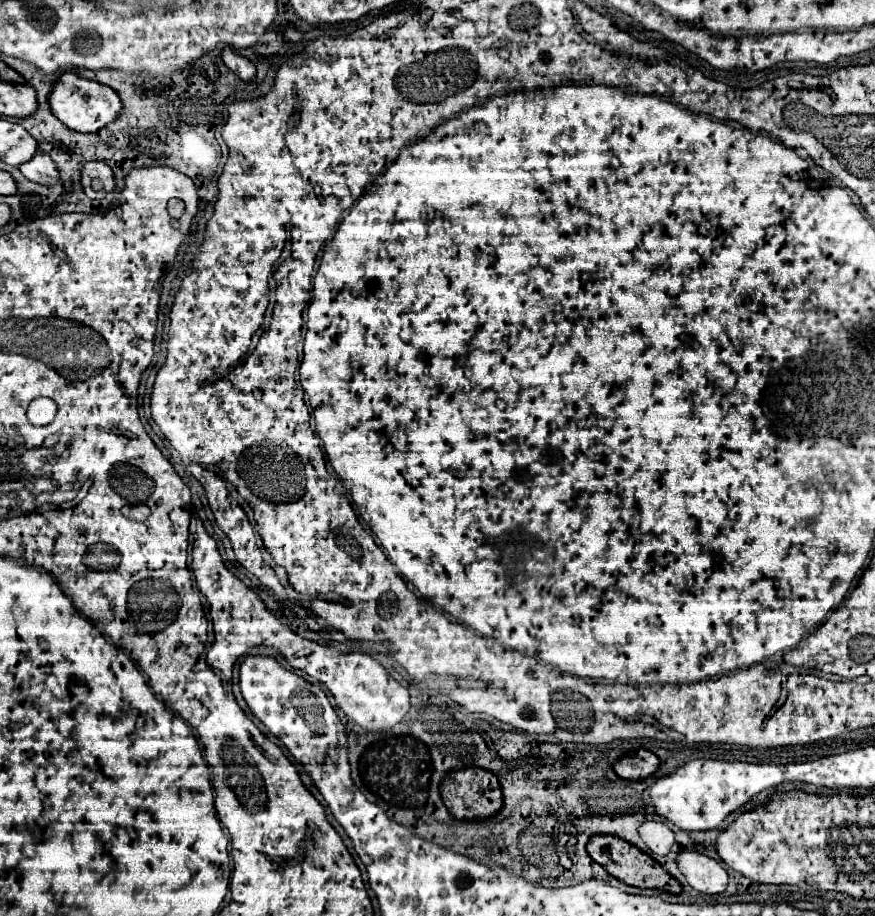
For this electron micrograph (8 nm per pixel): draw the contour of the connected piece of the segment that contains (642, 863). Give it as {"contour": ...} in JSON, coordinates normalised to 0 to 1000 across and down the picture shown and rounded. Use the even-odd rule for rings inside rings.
{"contour":[[[681,912],[672,918],[672,931],[674,936],[686,942],[699,957],[731,968],[731,971],[754,971],[768,977],[777,977],[779,975],[779,966],[775,964],[775,960],[770,960],[752,940],[747,940],[741,931],[731,929],[729,925],[722,925],[718,918],[706,916],[706,914],[697,914],[697,912]]]}

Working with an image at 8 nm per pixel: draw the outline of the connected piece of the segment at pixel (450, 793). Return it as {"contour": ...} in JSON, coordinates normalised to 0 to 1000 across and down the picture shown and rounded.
{"contour":[[[535,837],[535,840],[512,844],[510,850],[505,853],[503,861],[505,861],[505,874],[507,874],[510,883],[521,894],[533,894],[533,896],[535,894],[558,894],[558,892],[567,890],[571,885],[571,881],[576,879],[569,850],[560,842],[553,842],[546,837]]]}

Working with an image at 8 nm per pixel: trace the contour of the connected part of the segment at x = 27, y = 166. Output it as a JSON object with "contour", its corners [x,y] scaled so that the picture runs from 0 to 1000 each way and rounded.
{"contour":[[[43,167],[32,178],[25,178],[23,187],[30,195],[46,200],[46,202],[64,202],[69,198],[69,189],[64,187],[64,178],[59,178],[59,171],[50,169],[50,167]]]}

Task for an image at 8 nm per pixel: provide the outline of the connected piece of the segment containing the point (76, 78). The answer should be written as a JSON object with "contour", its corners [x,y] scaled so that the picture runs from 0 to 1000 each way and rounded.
{"contour":[[[73,80],[69,84],[69,88],[62,93],[59,102],[57,102],[57,117],[59,123],[80,141],[91,143],[91,145],[105,145],[112,143],[117,139],[121,139],[123,134],[133,132],[139,126],[139,110],[137,104],[117,91],[96,86],[87,80]]]}

